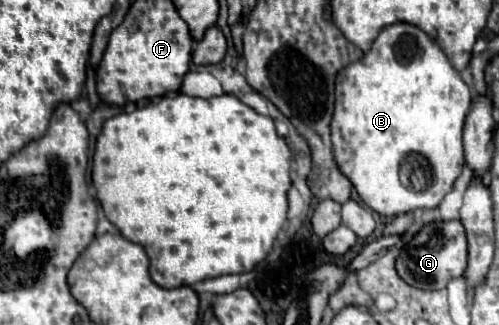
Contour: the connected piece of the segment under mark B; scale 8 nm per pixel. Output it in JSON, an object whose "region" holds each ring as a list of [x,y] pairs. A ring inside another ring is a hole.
{"region":[[[397,22],[379,32],[363,58],[341,70],[335,80],[335,114],[331,122],[333,158],[351,180],[359,198],[381,216],[417,208],[435,208],[463,170],[463,124],[471,108],[471,90],[449,64],[443,50],[423,30]]]}

